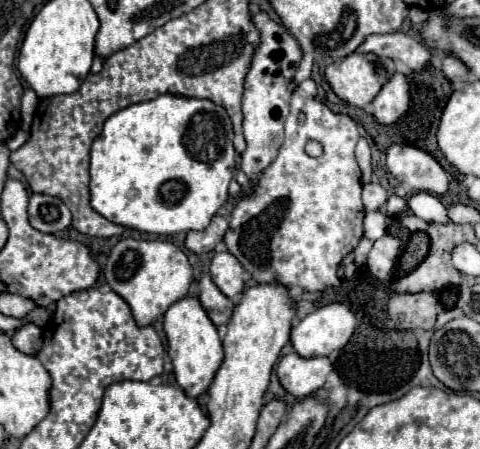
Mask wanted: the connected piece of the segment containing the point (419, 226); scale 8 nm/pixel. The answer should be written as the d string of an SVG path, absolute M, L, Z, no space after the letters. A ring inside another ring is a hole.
M408 215L406 217L400 218L400 223L403 227L409 229L411 232L426 232L428 228L428 224L415 215Z

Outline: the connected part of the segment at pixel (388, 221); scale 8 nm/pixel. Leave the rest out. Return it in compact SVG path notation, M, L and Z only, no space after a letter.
M375 210L375 212L367 212L365 214L365 222L363 222L363 230L365 230L365 238L369 240L377 240L381 238L387 228L393 224L393 218L387 216L385 212L381 210Z

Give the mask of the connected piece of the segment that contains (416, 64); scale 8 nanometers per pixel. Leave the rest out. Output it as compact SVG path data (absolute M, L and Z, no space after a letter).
M403 32L369 34L357 50L387 56L401 62L407 70L421 70L431 60L431 52L417 38Z

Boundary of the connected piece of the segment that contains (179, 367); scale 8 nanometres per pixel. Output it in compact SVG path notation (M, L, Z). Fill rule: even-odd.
M189 296L169 306L169 310L163 314L163 324L169 340L169 358L173 360L175 378L189 398L197 398L201 392L209 388L223 360L223 348L221 348L221 338L217 334L217 328L207 316L201 302Z

